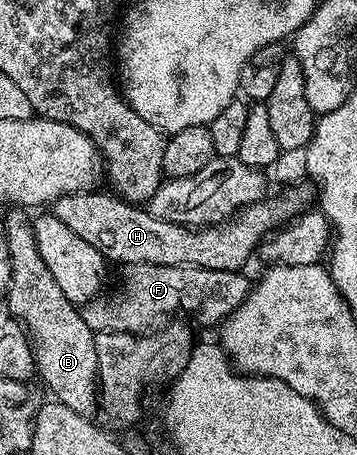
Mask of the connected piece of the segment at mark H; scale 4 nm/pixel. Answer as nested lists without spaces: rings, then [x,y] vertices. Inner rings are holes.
[[[300,182],[284,187],[283,192],[268,195],[256,204],[245,206],[235,213],[230,220],[210,228],[186,228],[173,222],[158,220],[146,207],[131,204],[110,191],[74,192],[56,200],[53,214],[77,238],[85,238],[104,260],[120,260],[123,266],[133,264],[156,264],[157,266],[177,266],[186,264],[193,268],[225,270],[238,272],[243,263],[251,256],[251,251],[258,249],[269,234],[291,223],[296,216],[302,216],[313,204],[313,188],[307,182]]]

